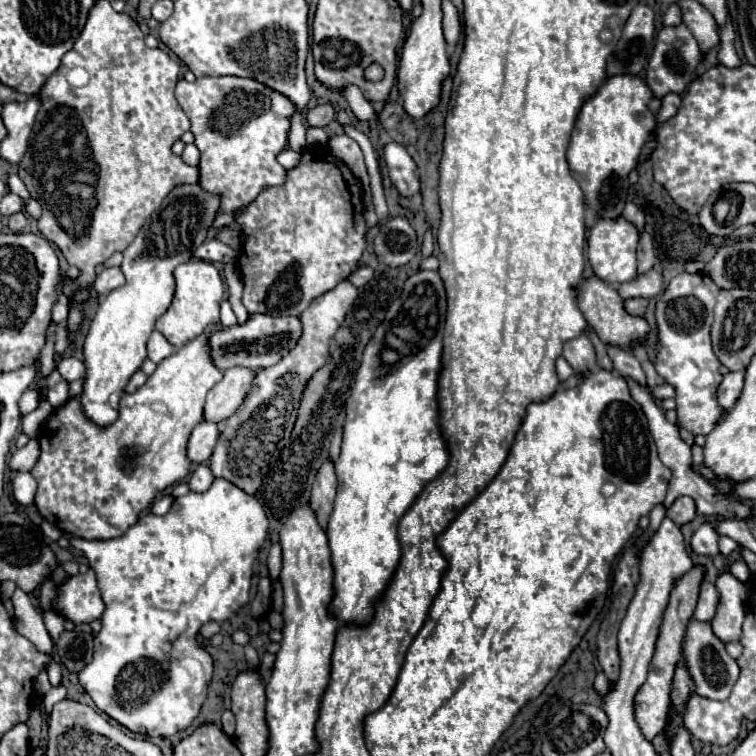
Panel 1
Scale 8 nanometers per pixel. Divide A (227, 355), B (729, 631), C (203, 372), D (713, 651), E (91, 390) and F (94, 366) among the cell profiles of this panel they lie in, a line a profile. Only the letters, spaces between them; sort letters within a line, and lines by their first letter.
A
B
C
D
E F

